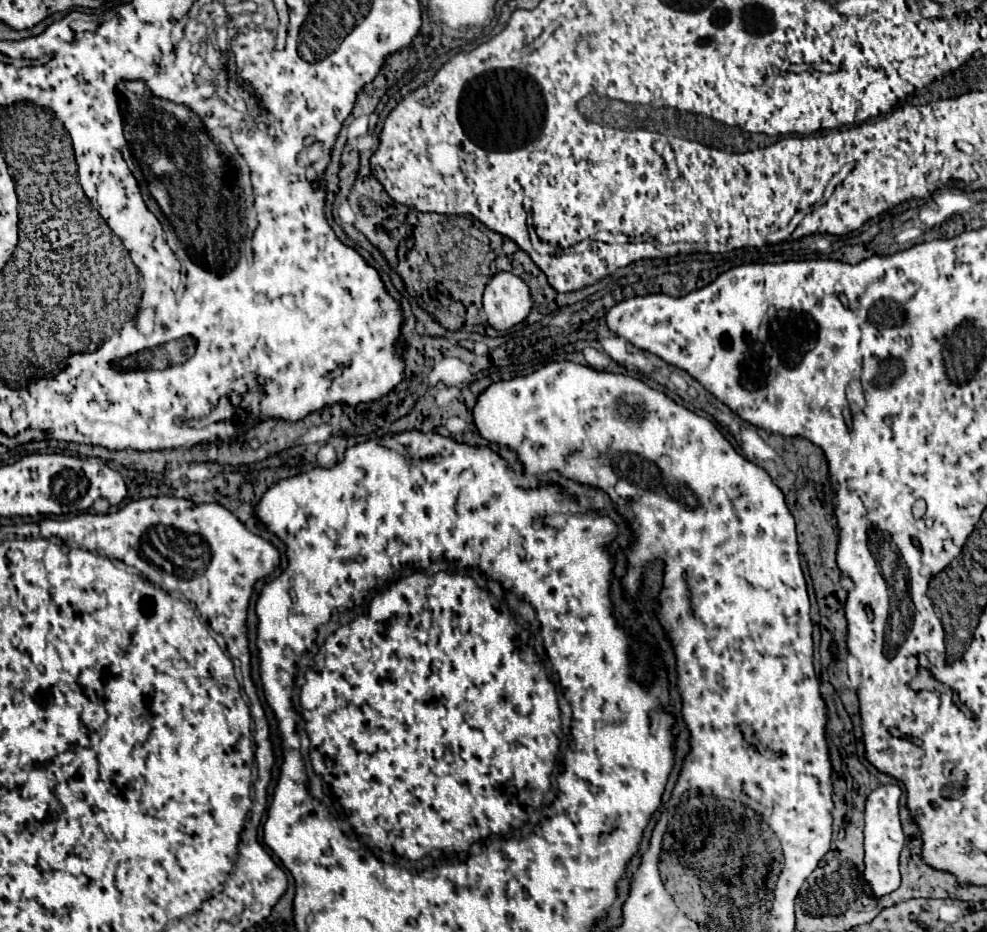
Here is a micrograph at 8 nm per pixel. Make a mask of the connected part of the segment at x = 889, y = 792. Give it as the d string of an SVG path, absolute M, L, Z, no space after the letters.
M886 784L878 786L876 790L870 792L866 800L866 826L864 826L864 848L866 848L866 868L864 868L864 878L872 886L872 894L876 898L894 892L900 886L900 872L898 872L898 862L900 862L900 852L904 848L904 834L900 826L900 816L898 816L898 800L900 800L900 788L896 784Z

